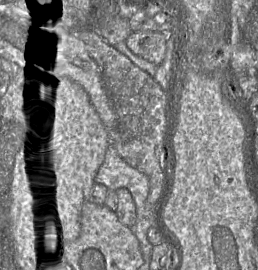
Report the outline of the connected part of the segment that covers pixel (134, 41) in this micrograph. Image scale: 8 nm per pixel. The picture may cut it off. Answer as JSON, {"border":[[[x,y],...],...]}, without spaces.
{"border":[[[131,32],[125,40],[135,55],[159,66],[166,53],[167,34],[161,32]]]}

